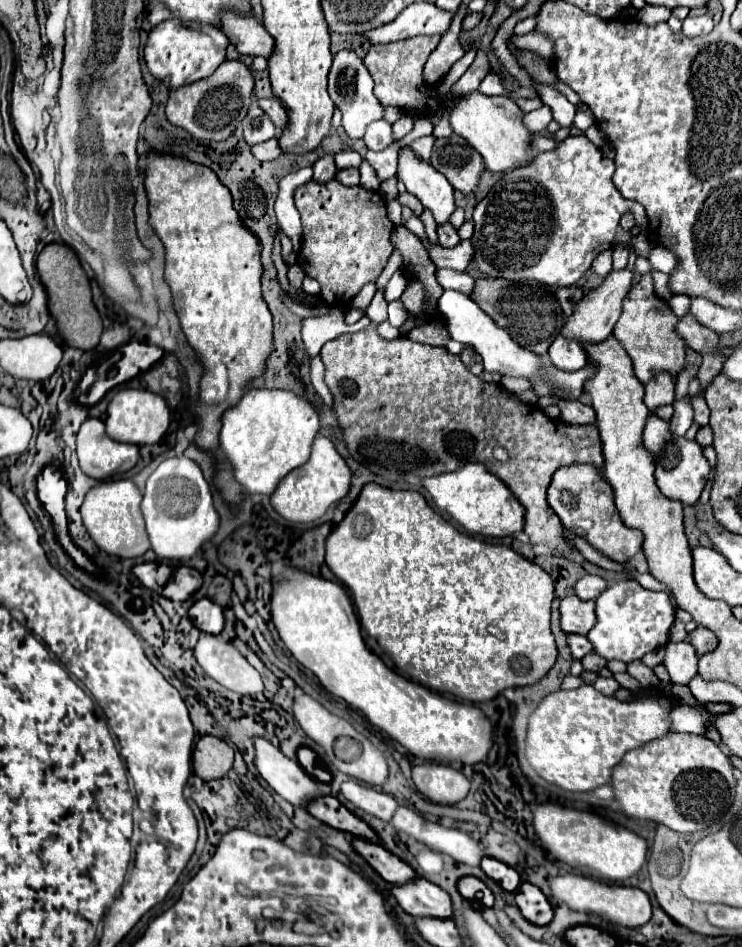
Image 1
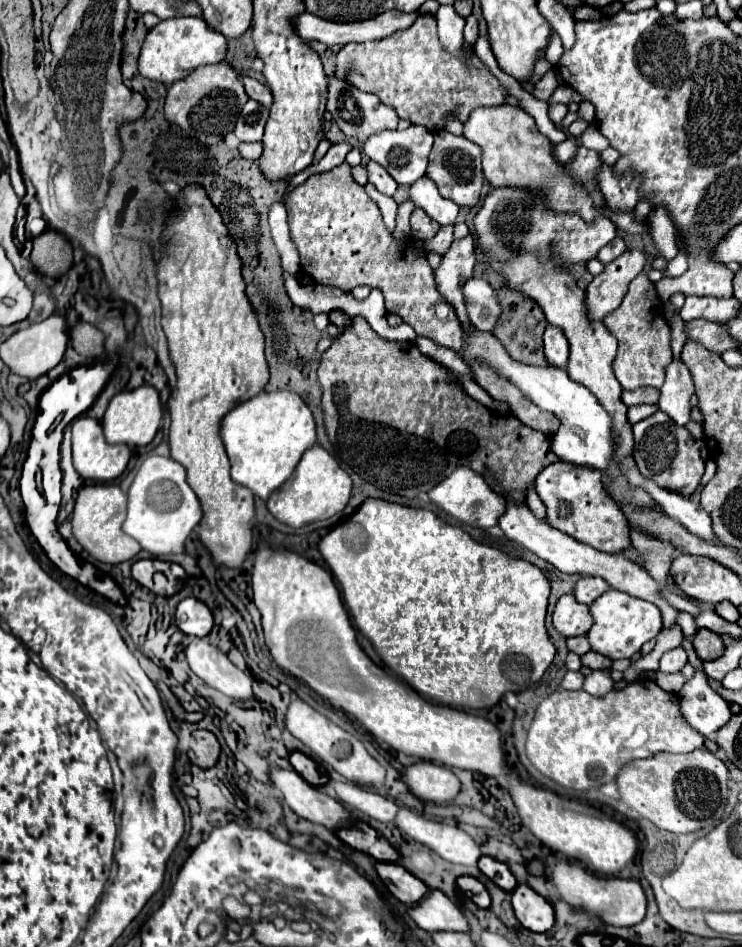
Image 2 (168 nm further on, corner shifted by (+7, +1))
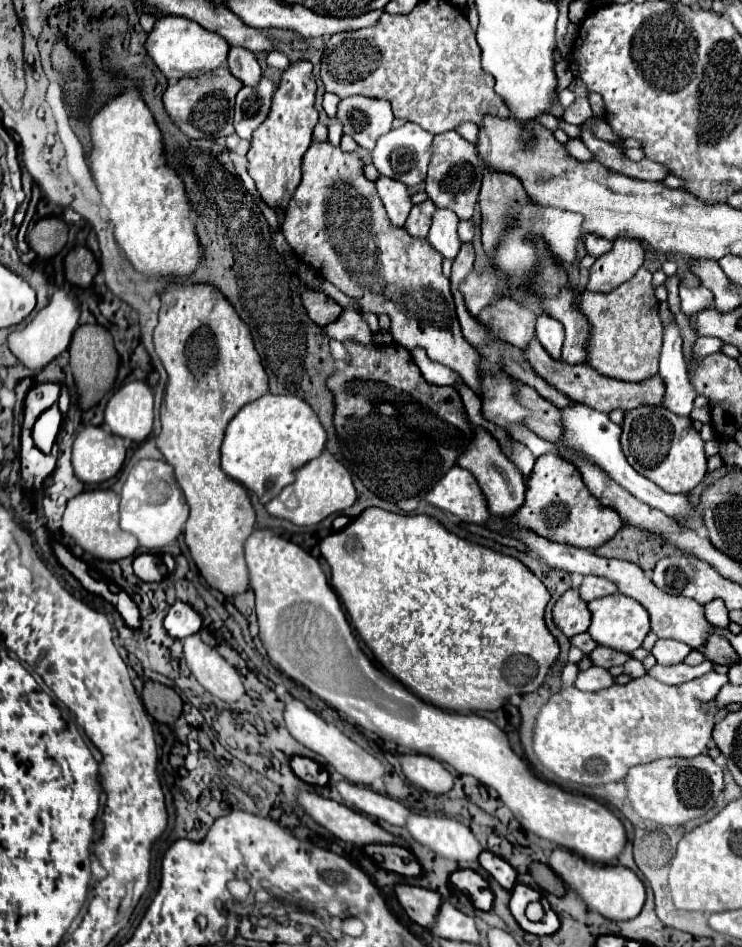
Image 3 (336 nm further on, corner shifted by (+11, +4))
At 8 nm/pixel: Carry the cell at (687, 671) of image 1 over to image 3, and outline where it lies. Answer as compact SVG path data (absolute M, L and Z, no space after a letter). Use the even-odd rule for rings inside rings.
M658 639L652 649L652 655L660 665L676 665L676 663L682 663L690 651L692 649L686 643L680 643L674 639Z

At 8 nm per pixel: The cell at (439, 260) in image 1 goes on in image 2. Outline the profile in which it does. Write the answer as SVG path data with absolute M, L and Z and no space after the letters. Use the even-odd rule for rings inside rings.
M466 236L466 238L456 240L451 244L440 268L434 270L440 294L456 308L460 324L468 330L472 328L472 322L468 318L466 302L462 296L462 286L468 278L474 276L474 264L476 264L474 238Z

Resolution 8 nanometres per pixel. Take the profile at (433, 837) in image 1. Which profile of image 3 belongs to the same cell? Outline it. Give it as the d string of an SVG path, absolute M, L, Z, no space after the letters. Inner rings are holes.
M410 813L406 831L424 847L454 861L476 861L482 853L472 831L456 819Z

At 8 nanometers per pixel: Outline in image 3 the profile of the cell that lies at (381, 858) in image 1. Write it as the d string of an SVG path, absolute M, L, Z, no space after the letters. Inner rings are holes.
M398 883L398 885L394 885L394 893L396 893L398 903L404 907L404 911L408 913L408 917L412 921L416 921L418 925L422 925L426 929L432 927L440 901L442 901L442 897L436 891Z

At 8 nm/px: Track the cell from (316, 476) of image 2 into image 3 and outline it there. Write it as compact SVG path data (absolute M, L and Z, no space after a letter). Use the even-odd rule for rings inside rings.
M324 449L316 459L312 459L312 463L306 463L304 467L296 469L294 483L284 487L280 495L268 501L266 511L274 517L292 521L294 525L316 525L328 515L348 509L354 501L356 501L356 489L352 485L348 469Z

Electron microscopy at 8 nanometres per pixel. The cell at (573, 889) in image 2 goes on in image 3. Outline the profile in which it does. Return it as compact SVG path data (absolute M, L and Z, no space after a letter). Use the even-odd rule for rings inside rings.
M554 849L548 865L562 879L562 883L586 903L588 909L604 915L606 919L628 921L628 919L634 919L644 907L646 893L644 893L642 881L630 869L626 869L622 865L598 867L598 865L592 865L592 863L580 859L576 853L570 853L566 849Z

